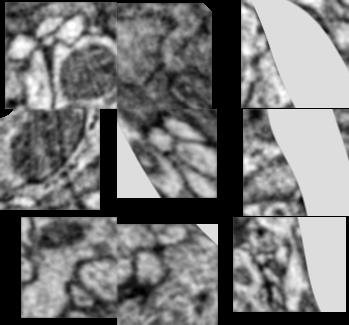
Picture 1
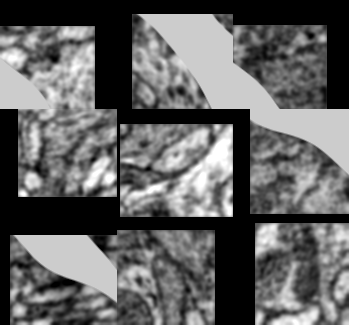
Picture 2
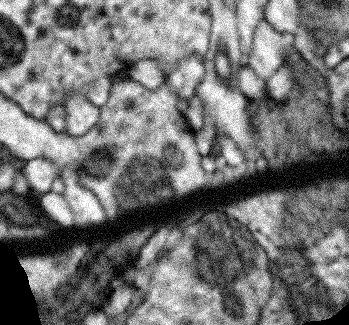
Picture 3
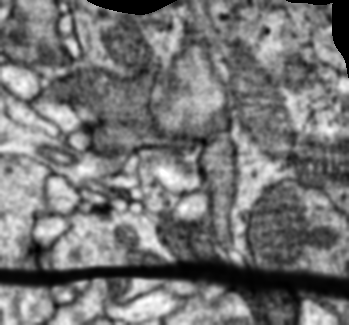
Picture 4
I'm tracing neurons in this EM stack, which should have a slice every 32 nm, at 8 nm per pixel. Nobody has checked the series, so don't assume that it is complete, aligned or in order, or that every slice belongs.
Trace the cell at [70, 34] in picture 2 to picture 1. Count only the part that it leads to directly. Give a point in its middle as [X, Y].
[279, 90]

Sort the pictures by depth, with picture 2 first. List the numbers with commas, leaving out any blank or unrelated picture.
2, 4, 3, 1

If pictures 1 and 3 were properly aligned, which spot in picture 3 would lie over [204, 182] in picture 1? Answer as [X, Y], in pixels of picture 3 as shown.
[250, 19]

